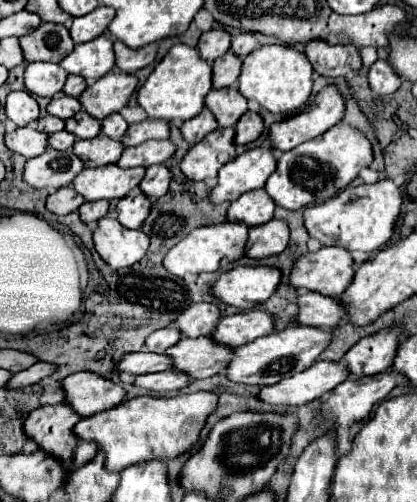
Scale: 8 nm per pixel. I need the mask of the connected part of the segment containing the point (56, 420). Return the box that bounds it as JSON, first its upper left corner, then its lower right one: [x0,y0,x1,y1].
[23,402,97,470]

